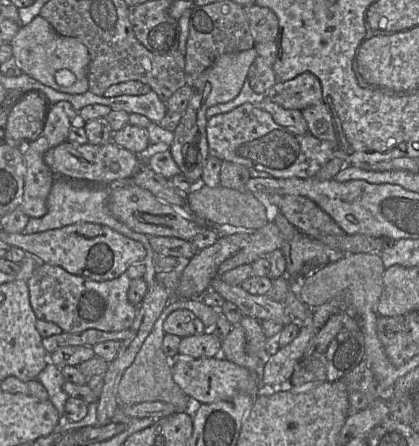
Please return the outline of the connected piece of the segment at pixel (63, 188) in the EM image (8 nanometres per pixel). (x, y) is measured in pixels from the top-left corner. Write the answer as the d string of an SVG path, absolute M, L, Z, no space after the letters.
M55 177L55 181L47 197L47 213L40 218L29 218L22 234L29 235L53 229L60 229L80 222L96 223L108 226L122 235L140 242L144 246L146 250L146 257L144 259L146 270L143 279L146 282L147 290L152 290L156 282L157 272L153 266L154 251L149 244L149 237L145 234L131 230L125 224L114 218L108 207L110 194L109 185L93 185L92 187L74 188L70 185L68 179L71 178Z

